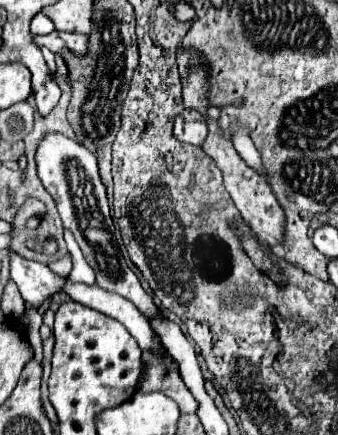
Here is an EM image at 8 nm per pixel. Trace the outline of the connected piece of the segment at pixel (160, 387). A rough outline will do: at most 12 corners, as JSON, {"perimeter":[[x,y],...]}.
{"perimeter":[[143,351],[137,393],[163,393],[179,411],[199,401],[181,381],[177,361]]}

